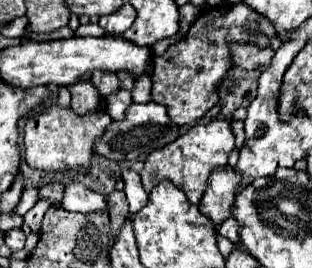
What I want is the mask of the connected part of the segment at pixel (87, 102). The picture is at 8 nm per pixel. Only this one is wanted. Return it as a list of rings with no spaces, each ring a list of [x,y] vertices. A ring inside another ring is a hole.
[[[78,82],[78,84],[72,84],[72,88],[68,90],[72,94],[72,110],[76,114],[84,116],[100,110],[100,94],[92,86],[92,82]]]

